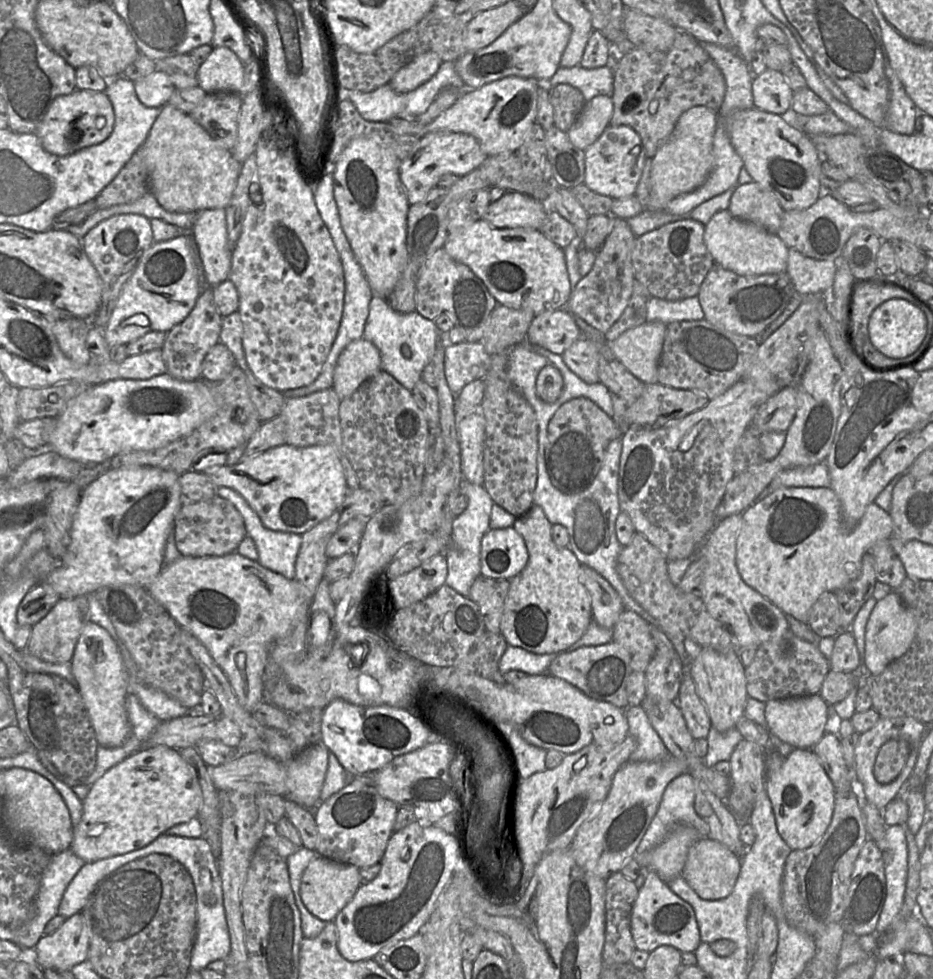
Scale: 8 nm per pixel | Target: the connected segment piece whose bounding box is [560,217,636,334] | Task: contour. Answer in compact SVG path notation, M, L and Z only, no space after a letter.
M614 217L614 223L613 223L612 231L605 238L602 246L597 251L595 251L596 252L595 253L596 258L595 258L595 261L594 261L594 264L593 264L591 270L585 276L583 276L579 280L579 282L576 284L575 288L571 292L571 296L569 297L565 308L560 308L560 309L566 309L571 314L578 315L586 323L588 323L589 325L591 325L592 327L594 327L595 329L597 329L598 331L600 331L604 334L617 321L617 319L621 316L621 314L623 313L624 309L626 308L626 306L628 304L628 301L629 301L631 295L633 294L634 270L633 270L633 265L632 265L632 250L633 250L634 245L635 245L635 240L636 240L636 236L632 232L631 228L628 225L628 223L626 222L626 220L622 219L620 217Z

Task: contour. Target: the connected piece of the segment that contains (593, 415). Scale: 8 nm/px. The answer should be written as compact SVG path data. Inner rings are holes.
M585 397L574 398L559 407L548 424L544 457L550 481L567 495L586 490L600 471L608 444L623 432L598 405Z

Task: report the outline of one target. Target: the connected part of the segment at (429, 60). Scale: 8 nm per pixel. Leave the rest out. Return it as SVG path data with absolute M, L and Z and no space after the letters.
M425 52L402 67L388 84L397 93L411 92L427 82L441 63L441 58L435 52Z

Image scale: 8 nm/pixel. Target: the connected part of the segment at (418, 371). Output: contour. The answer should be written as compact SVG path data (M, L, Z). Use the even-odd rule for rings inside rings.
M374 295L370 301L363 337L379 350L381 369L412 391L422 379L425 366L432 361L438 340L447 340L447 333L440 333L434 320L427 319L416 311L399 313L390 306L385 297Z

